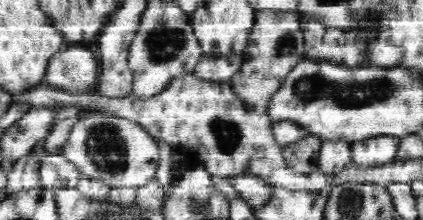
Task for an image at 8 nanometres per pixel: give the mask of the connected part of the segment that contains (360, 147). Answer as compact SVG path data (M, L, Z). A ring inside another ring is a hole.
M383 135L352 143L353 163L359 167L369 167L395 161L400 140L400 136Z

